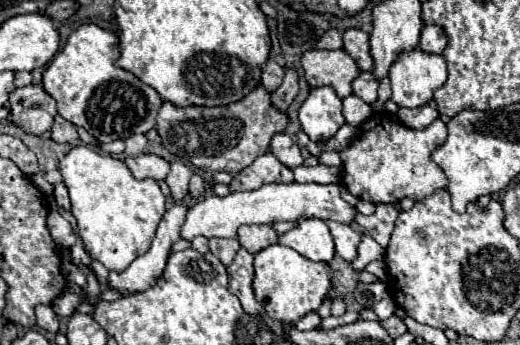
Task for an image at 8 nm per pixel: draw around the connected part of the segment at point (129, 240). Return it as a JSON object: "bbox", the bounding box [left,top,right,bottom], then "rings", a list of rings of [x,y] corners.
{"bbox":[58,145,166,271],"rings":[[[86,145],[72,147],[64,159],[58,165],[64,185],[70,193],[72,201],[72,215],[78,221],[78,233],[84,241],[86,251],[98,259],[106,269],[110,271],[122,271],[126,265],[130,265],[136,257],[146,253],[150,249],[150,243],[154,239],[154,233],[158,229],[158,223],[166,211],[164,195],[154,179],[136,179],[126,163],[122,159],[116,159],[112,155],[102,155]]]}

